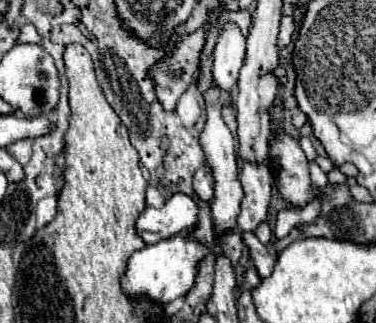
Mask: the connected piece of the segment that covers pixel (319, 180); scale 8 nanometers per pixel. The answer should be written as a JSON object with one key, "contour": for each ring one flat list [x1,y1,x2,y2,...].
{"contour":[[312,162,312,164,310,164,310,176,312,176,312,184,314,184,316,188,324,188,324,186,328,184,326,174,320,170,320,166,318,166,316,162]]}

